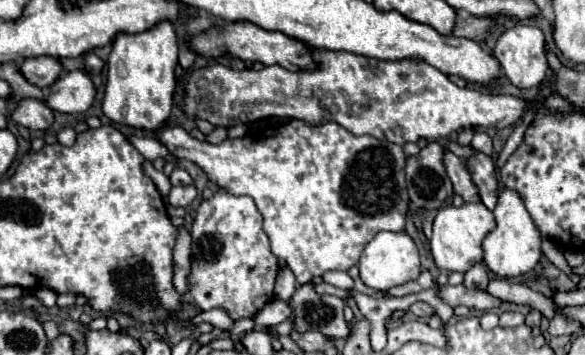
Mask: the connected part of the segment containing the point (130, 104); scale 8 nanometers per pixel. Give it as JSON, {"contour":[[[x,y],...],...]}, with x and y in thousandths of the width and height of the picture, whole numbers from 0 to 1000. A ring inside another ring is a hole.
{"contour":[[[274,62],[270,73],[239,96],[202,96],[191,118],[185,163],[185,231],[174,287],[174,315],[202,349],[236,366],[277,361],[294,315],[297,293],[297,197],[304,186],[304,118],[297,73]]]}

